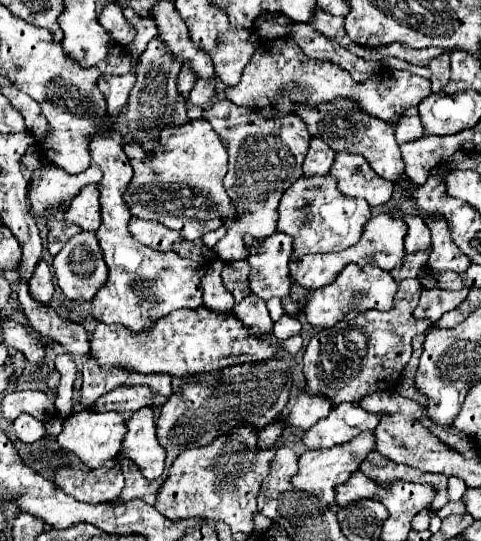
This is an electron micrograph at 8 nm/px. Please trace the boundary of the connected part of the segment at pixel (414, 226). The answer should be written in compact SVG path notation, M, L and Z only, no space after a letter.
M392 211L392 215L398 217L398 219L404 219L406 225L408 225L408 235L406 235L406 241L404 241L406 253L426 251L430 247L430 231L424 225L420 215L402 215L402 213L396 213L396 211Z

